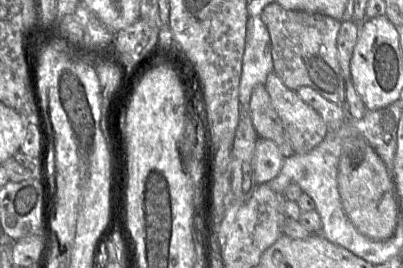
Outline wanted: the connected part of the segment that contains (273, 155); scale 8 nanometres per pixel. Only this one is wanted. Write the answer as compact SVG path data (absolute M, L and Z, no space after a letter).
M259 137L252 160L256 184L268 183L274 179L279 174L284 159L274 142Z

